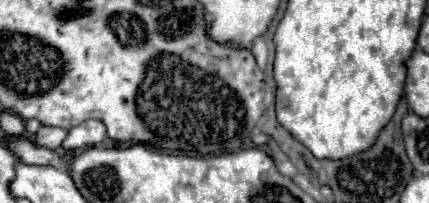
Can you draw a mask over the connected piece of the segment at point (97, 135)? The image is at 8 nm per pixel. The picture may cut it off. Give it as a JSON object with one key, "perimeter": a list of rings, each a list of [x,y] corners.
{"perimeter":[[[86,120],[72,128],[64,140],[64,150],[76,150],[82,146],[98,146],[106,138],[106,128],[100,120]]]}

